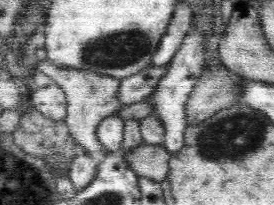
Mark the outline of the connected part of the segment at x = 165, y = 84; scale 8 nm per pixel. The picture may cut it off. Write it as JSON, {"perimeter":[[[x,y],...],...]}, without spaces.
{"perimeter":[[[195,25],[190,27],[186,37],[184,37],[182,46],[180,46],[180,50],[171,60],[166,75],[162,77],[158,87],[149,95],[149,101],[152,101],[152,113],[150,116],[165,121],[166,133],[162,145],[171,155],[180,151],[185,144],[184,133],[186,133],[186,127],[188,126],[185,113],[186,103],[192,89],[198,84],[200,77],[203,75],[203,69],[206,67],[206,41],[206,35],[201,33],[199,27],[195,27]]]}

